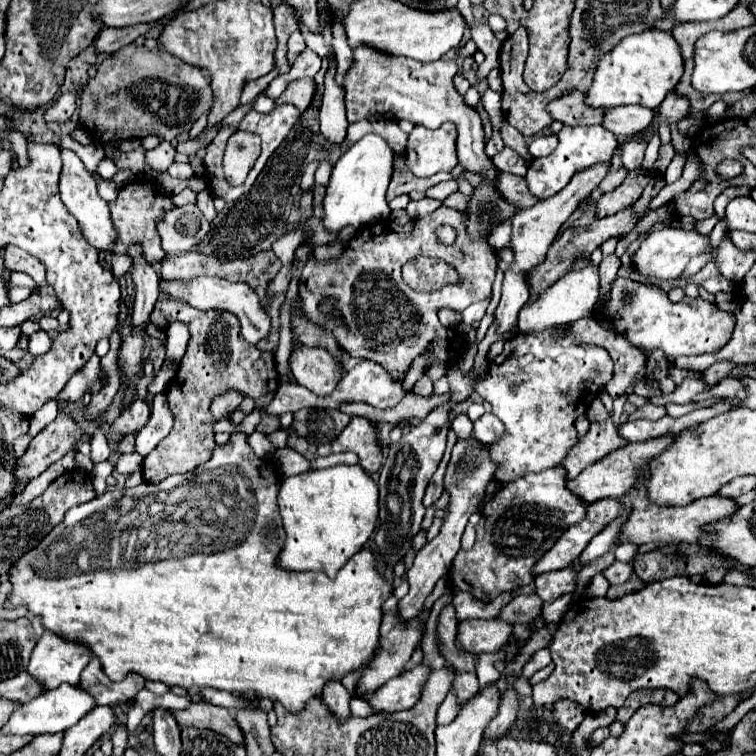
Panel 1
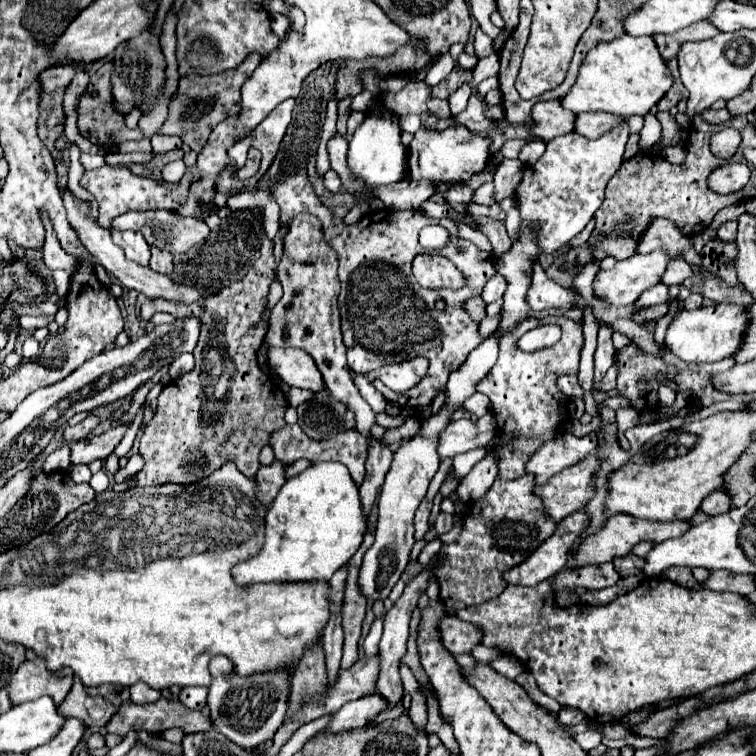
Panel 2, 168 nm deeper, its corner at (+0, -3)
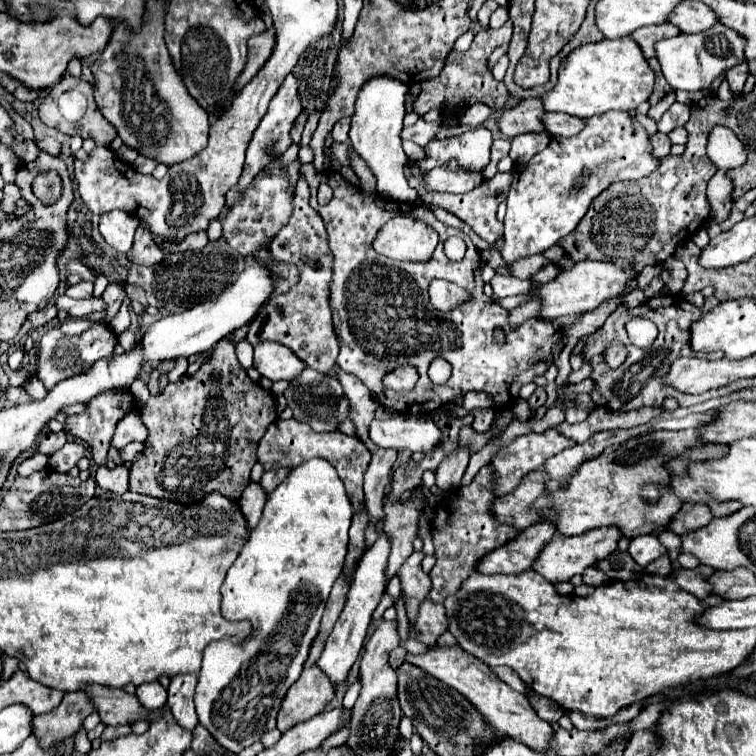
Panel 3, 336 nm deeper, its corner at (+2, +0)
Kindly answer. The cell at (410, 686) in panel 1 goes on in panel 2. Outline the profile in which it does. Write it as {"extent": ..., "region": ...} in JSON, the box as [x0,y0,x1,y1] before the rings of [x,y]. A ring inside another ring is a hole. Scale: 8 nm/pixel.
{"extent":[329,692,391,732],"region":[[[379,692],[361,696],[353,702],[347,702],[339,712],[333,714],[333,718],[329,722],[329,730],[341,732],[341,730],[363,728],[389,708],[391,708],[391,704],[387,704],[387,700],[383,700],[383,696],[379,696]]]}

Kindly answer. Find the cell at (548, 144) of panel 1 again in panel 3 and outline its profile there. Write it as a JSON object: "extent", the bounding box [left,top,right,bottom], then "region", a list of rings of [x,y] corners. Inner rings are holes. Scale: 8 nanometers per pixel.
{"extent":[509,131,551,163],"region":[[[541,131],[541,133],[523,133],[511,139],[511,153],[509,157],[515,163],[525,163],[529,161],[535,153],[539,153],[541,149],[545,149],[551,141],[551,135]]]}

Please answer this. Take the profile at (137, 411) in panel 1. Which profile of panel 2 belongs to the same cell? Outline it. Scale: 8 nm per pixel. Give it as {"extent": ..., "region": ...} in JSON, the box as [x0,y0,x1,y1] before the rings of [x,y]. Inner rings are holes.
{"extent":[71,422,131,464],"region":[[[125,422],[125,424],[119,424],[99,436],[89,436],[85,440],[75,442],[71,446],[73,464],[89,464],[97,458],[105,460],[113,452],[113,448],[117,446],[117,442],[121,442],[121,438],[129,430],[129,426],[131,426],[131,422]]]}

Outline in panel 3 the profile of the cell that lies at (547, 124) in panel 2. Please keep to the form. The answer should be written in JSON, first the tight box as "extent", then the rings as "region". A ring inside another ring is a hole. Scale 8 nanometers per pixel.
{"extent":[497,99,545,137],"region":[[[525,99],[519,101],[515,107],[505,109],[501,117],[497,119],[497,125],[505,137],[515,137],[521,133],[533,133],[533,131],[543,131],[543,117],[545,109],[539,99]]]}

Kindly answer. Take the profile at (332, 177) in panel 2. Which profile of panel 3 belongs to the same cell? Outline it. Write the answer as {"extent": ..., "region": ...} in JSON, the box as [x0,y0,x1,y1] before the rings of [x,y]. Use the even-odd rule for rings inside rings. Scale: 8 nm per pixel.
{"extent":[301,165,561,415],"region":[[[303,165],[301,173],[311,187],[311,207],[321,213],[321,219],[327,229],[331,253],[333,253],[333,281],[329,307],[333,313],[333,329],[339,339],[339,357],[337,365],[359,377],[377,401],[395,411],[413,415],[413,405],[419,405],[423,413],[431,413],[441,405],[455,401],[467,391],[487,393],[499,409],[507,409],[519,397],[519,389],[525,383],[533,381],[533,375],[543,375],[551,363],[551,345],[555,339],[561,339],[559,329],[549,329],[549,323],[541,319],[529,319],[519,329],[511,331],[507,327],[507,311],[489,297],[483,295],[481,281],[481,259],[479,251],[471,239],[453,227],[443,225],[437,217],[419,205],[401,207],[397,201],[385,201],[379,193],[365,193],[359,187],[345,181],[339,173],[317,173],[313,165]],[[327,183],[333,189],[333,199],[329,205],[321,207],[317,203],[317,187]],[[395,213],[407,213],[429,223],[439,233],[439,247],[427,263],[399,263],[387,257],[381,257],[371,247],[377,231],[385,221]],[[457,235],[467,243],[467,253],[461,261],[451,261],[443,253],[443,243],[447,237]],[[431,279],[445,279],[457,283],[469,291],[471,299],[453,311],[441,313],[429,303],[427,285]],[[495,329],[503,329],[505,343],[495,343]],[[409,333],[413,339],[409,339]],[[441,357],[451,363],[453,373],[445,385],[433,385],[427,377],[429,363]],[[397,365],[417,367],[419,381],[415,389],[409,391],[391,391],[383,387],[383,375],[397,369]]]}

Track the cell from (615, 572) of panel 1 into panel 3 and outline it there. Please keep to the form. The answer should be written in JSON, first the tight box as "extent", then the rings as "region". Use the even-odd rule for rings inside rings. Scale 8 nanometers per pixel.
{"extent":[583,567,607,587],"region":[[[589,567],[589,569],[583,573],[583,581],[585,581],[587,585],[593,585],[593,587],[603,585],[603,583],[605,583],[605,579],[607,579],[607,577],[605,577],[597,567],[595,567],[595,569],[593,569],[593,567]]]}

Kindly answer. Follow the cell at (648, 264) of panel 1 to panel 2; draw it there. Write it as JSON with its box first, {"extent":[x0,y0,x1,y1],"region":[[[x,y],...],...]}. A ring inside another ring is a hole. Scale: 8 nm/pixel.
{"extent":[593,252,671,304],"region":[[[667,252],[635,254],[617,262],[611,270],[599,270],[593,282],[597,296],[607,298],[609,304],[633,304],[645,290],[661,282],[671,256]]]}

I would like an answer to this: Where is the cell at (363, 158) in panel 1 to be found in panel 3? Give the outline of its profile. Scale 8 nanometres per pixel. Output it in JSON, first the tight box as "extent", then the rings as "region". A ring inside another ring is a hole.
{"extent":[349,77,417,203],"region":[[[371,77],[357,95],[355,101],[355,115],[349,131],[349,139],[353,149],[365,159],[365,163],[371,167],[373,175],[377,177],[377,191],[383,197],[401,201],[401,203],[415,203],[417,191],[409,187],[403,167],[409,163],[403,147],[401,147],[401,127],[405,117],[405,95],[407,85],[391,79],[391,77]]]}

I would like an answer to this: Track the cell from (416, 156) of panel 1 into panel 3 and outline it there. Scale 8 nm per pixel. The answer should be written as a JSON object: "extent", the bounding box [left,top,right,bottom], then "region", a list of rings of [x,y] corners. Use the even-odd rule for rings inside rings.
{"extent":[419,127,493,171],"region":[[[475,127],[459,137],[449,137],[445,141],[431,141],[425,147],[429,157],[419,161],[419,167],[423,171],[431,171],[433,167],[447,163],[449,159],[457,159],[461,167],[481,171],[489,163],[491,145],[493,145],[491,131],[485,127]]]}

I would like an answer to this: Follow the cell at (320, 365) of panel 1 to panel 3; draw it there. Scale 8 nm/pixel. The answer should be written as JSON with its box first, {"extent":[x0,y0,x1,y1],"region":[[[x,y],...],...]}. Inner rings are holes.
{"extent":[253,341,305,381],"region":[[[265,341],[253,345],[253,351],[255,351],[253,367],[261,373],[261,377],[271,381],[279,381],[279,379],[291,381],[305,367],[305,363],[285,345]]]}

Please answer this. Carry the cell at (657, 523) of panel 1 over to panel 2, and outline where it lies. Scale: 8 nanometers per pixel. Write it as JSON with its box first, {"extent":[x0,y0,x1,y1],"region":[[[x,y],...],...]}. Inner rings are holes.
{"extent":[573,512,691,566],"region":[[[623,512],[619,516],[611,516],[605,524],[605,528],[601,532],[597,532],[595,536],[589,536],[587,540],[581,542],[579,550],[573,554],[575,564],[583,566],[583,564],[599,564],[599,562],[609,562],[617,556],[627,556],[631,554],[633,546],[639,542],[665,542],[669,538],[677,538],[683,532],[687,532],[687,528],[691,528],[689,520],[671,520],[671,522],[653,522],[653,520],[635,520],[635,516],[623,516]]]}

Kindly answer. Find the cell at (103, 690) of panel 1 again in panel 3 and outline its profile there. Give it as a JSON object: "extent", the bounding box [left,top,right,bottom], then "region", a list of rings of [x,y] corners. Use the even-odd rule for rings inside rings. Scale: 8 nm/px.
{"extent":[33,691,95,749],"region":[[[83,691],[65,693],[57,709],[33,717],[33,735],[39,739],[39,745],[43,749],[49,749],[55,743],[65,741],[67,737],[73,737],[81,727],[83,719],[93,711],[95,709]]]}

